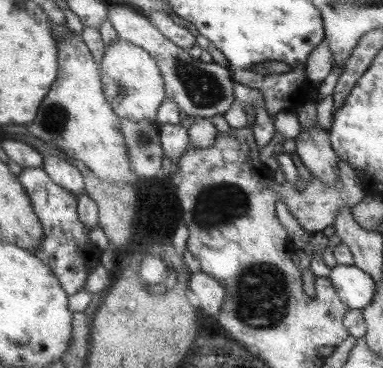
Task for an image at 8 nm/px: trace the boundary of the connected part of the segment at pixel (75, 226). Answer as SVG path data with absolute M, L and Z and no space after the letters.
M22 168L18 178L42 226L42 241L32 251L33 254L53 271L67 296L83 290L86 276L100 264L102 251L91 245L91 239L88 239L89 229L78 219L76 196L57 186L42 168Z

